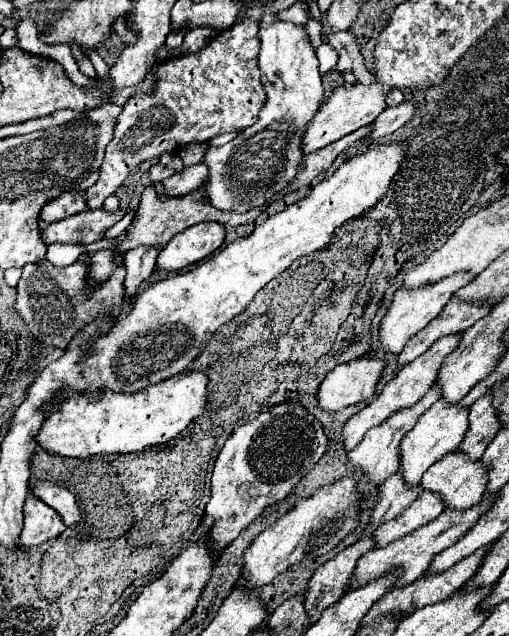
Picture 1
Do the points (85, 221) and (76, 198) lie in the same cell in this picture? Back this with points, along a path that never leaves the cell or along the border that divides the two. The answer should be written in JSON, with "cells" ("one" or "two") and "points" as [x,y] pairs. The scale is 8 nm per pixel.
{"cells":"two","points":[[40,223],[51,224],[52,222],[58,222],[58,220],[64,220],[64,218],[75,216],[89,209]]}

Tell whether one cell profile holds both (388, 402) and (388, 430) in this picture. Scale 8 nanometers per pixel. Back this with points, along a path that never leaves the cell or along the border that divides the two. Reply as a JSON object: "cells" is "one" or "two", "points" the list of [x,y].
{"cells":"two","points":[[369,430],[374,426],[379,426],[386,418],[393,416],[396,412],[404,411],[408,408]]}

